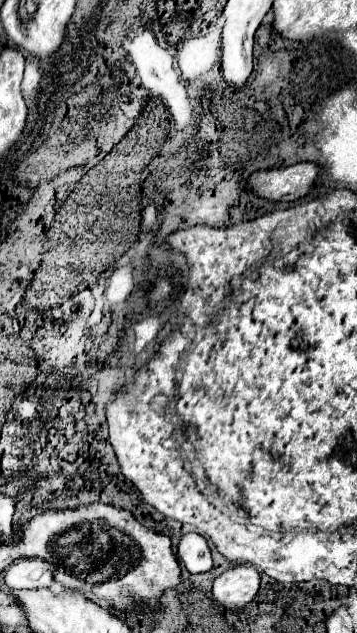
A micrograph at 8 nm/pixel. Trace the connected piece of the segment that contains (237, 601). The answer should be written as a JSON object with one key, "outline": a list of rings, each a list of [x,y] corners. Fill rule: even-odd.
{"outline":[[[240,564],[222,572],[212,586],[214,598],[226,608],[244,608],[254,600],[260,586],[260,574],[252,564]]]}

